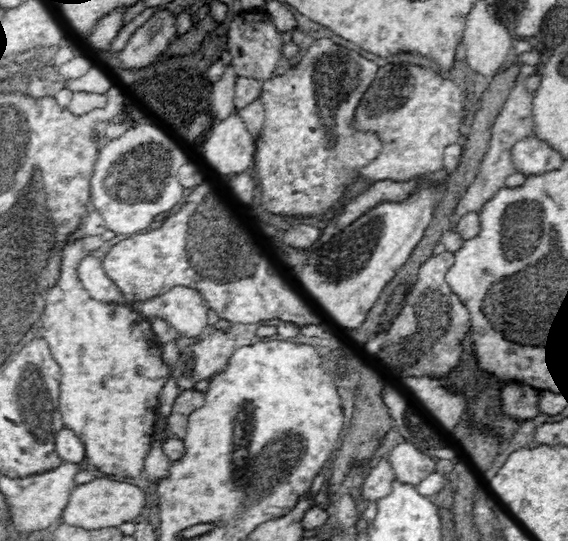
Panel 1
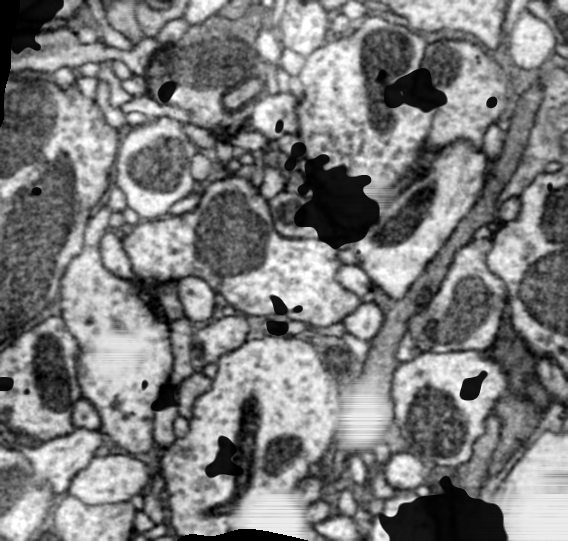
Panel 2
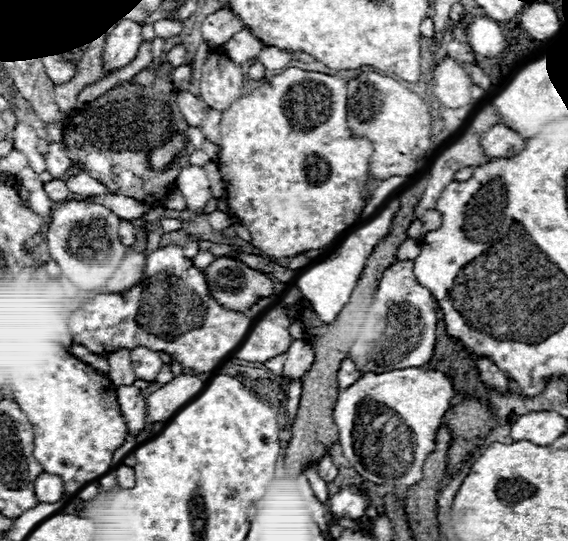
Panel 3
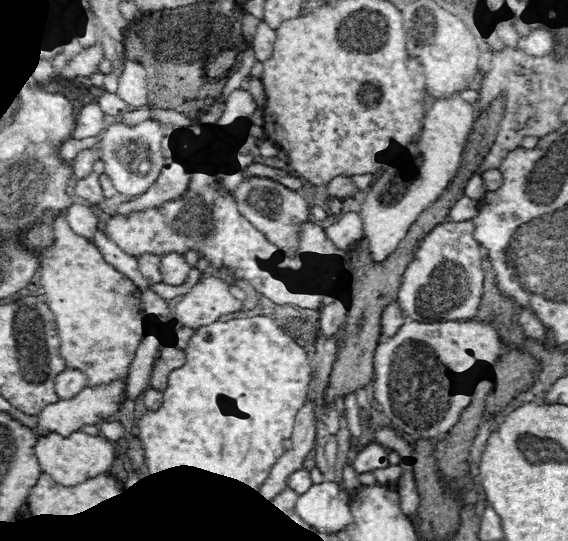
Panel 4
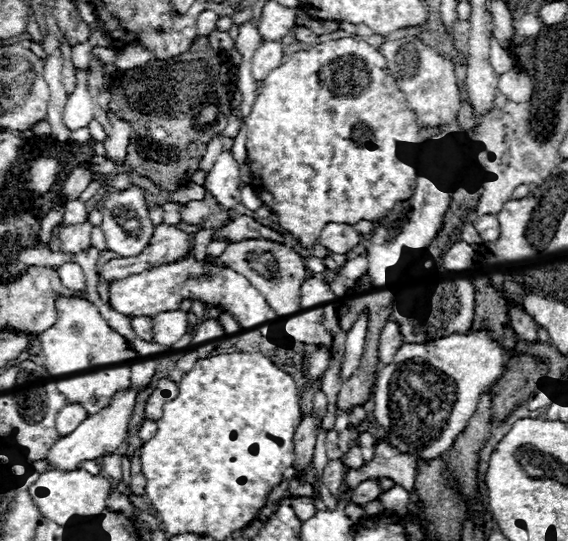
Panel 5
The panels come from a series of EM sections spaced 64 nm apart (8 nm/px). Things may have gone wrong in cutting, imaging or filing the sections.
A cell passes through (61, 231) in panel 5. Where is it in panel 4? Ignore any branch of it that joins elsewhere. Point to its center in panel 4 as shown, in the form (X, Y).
(90, 188)

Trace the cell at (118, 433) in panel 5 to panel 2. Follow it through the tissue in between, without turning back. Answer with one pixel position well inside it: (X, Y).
(59, 460)

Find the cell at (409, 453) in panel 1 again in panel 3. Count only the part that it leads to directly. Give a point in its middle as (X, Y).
(350, 502)

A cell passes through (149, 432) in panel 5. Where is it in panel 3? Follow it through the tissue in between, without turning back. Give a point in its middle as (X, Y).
(125, 477)

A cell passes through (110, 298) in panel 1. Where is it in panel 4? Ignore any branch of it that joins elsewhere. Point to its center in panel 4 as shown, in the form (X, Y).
(82, 221)

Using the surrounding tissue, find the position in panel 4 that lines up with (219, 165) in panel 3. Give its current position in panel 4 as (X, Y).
(268, 82)

